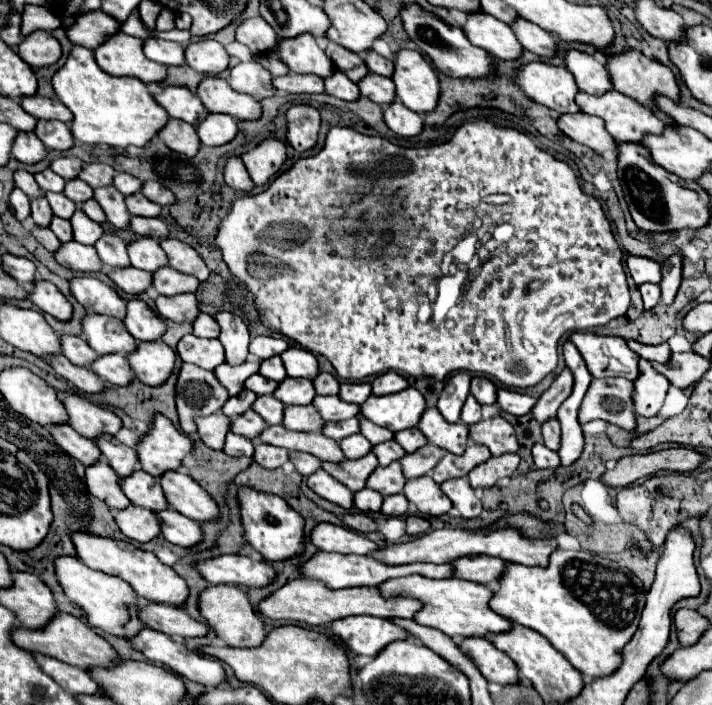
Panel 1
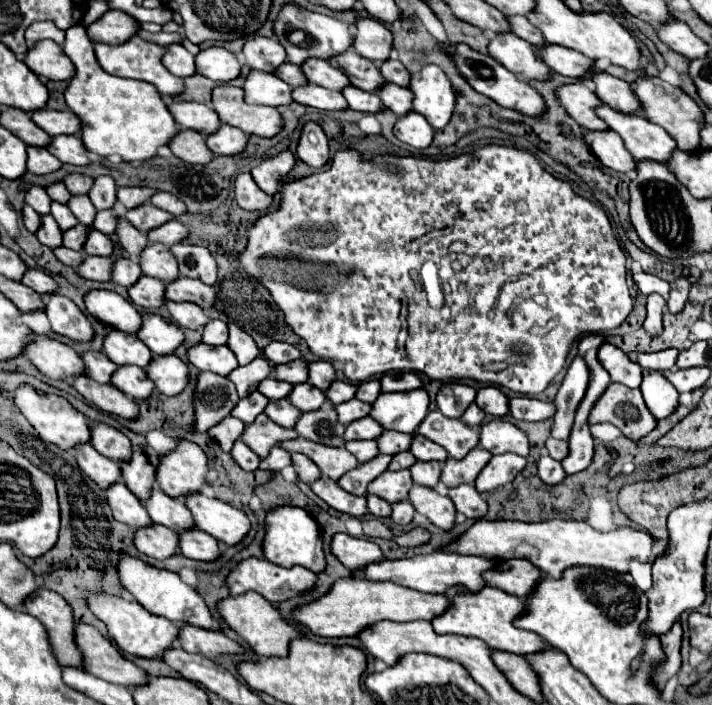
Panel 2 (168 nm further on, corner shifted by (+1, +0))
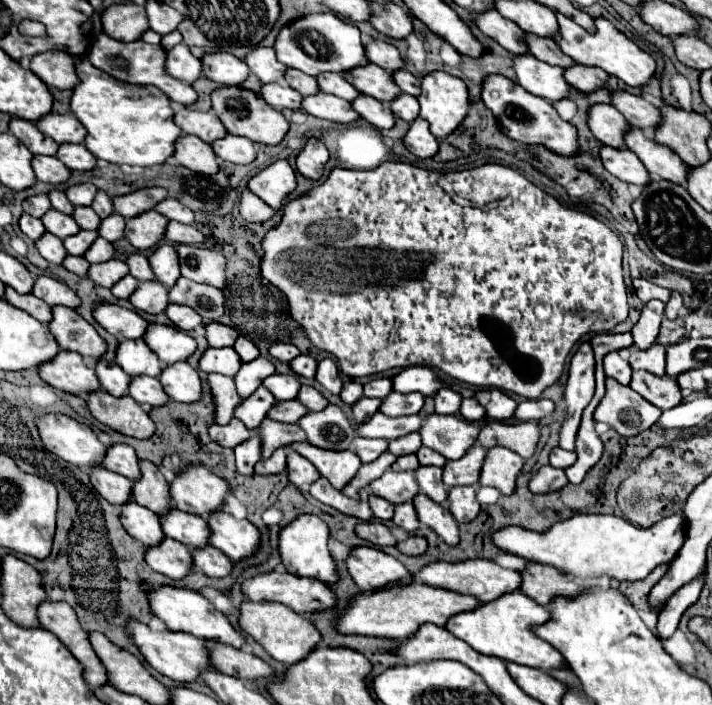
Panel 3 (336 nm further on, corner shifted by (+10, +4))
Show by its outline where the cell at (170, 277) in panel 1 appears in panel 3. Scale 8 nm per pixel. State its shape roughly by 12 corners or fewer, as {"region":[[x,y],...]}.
{"region":[[180,278],[170,302],[194,308],[204,322],[224,314],[220,288]]}

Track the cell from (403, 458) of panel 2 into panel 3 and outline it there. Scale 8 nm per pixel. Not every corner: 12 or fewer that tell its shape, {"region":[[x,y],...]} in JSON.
{"region":[[414,454],[400,456],[394,472],[414,472],[420,466]]}

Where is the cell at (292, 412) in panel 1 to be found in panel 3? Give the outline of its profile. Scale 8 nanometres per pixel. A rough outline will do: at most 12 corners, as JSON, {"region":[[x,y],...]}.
{"region":[[334,404],[298,424],[308,442],[348,450],[356,438],[350,418]]}

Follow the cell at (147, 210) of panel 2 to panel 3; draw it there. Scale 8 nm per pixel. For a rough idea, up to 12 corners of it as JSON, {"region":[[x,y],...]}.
{"region":[[156,210],[126,220],[126,238],[136,250],[162,240],[166,216]]}

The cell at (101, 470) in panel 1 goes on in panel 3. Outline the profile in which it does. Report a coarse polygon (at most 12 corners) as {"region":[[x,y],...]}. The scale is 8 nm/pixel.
{"region":[[128,502],[120,520],[132,538],[154,548],[166,538],[158,514]]}

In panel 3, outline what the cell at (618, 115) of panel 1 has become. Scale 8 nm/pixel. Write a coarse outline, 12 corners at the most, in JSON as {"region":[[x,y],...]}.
{"region":[[630,128],[626,146],[654,180],[686,184],[690,170],[670,148]]}

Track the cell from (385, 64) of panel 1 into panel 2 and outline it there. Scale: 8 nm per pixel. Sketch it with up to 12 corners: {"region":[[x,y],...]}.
{"region":[[385,60],[379,70],[387,82],[409,86],[409,70],[399,60]]}

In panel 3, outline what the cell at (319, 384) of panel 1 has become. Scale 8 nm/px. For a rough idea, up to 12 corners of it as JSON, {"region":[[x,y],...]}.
{"region":[[346,382],[340,398],[346,404],[356,404],[362,394],[362,384]]}

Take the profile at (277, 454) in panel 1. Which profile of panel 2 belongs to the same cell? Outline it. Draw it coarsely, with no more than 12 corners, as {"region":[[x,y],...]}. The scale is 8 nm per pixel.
{"region":[[271,448],[261,460],[261,470],[279,472],[291,464],[291,454],[283,448]]}

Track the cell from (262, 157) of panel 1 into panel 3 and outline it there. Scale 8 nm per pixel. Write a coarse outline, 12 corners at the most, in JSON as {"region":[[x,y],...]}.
{"region":[[278,160],[248,182],[272,210],[296,188],[294,170]]}

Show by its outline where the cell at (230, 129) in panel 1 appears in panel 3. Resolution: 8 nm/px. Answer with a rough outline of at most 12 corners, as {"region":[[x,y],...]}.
{"region":[[228,134],[212,144],[232,164],[256,160],[254,142]]}

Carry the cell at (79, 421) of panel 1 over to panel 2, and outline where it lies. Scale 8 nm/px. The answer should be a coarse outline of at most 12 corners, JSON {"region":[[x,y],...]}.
{"region":[[93,422],[91,446],[111,460],[129,460],[129,438]]}

